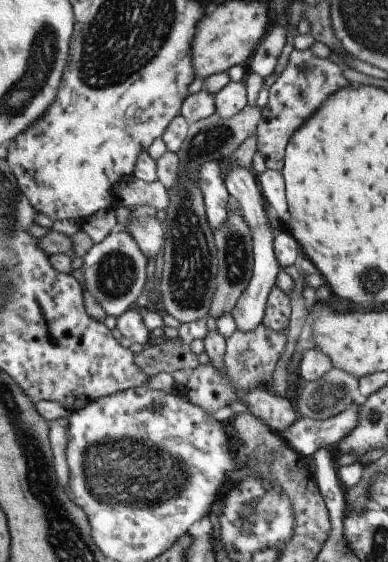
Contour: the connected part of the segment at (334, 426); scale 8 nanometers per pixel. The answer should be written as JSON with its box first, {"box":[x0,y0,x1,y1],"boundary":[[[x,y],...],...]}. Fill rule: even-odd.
{"box":[281,404,357,457],"boundary":[[[351,404],[347,410],[326,419],[310,419],[298,416],[281,433],[285,446],[303,457],[311,457],[317,448],[325,448],[343,440],[357,424],[357,406]]]}

